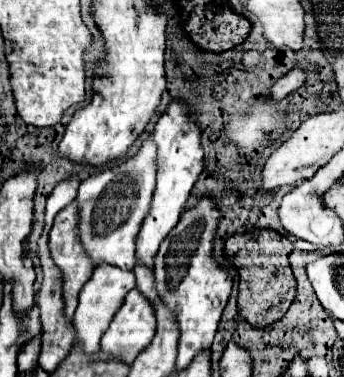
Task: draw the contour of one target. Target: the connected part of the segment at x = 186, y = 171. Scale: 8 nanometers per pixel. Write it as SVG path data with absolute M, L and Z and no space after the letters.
M169 103L167 111L159 117L153 133L153 141L159 147L157 153L157 187L151 201L151 211L139 231L137 237L137 261L147 263L153 267L153 257L159 249L159 243L165 239L165 235L177 225L179 215L185 211L187 197L203 171L203 147L201 147L201 127L191 121L187 115L187 107L183 103Z

